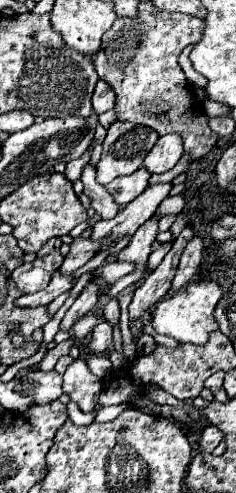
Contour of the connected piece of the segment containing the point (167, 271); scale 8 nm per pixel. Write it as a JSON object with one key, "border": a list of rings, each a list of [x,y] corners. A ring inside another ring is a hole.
{"border":[[[187,226],[177,240],[173,242],[173,248],[167,252],[167,256],[163,258],[163,262],[153,270],[153,274],[149,274],[145,278],[145,282],[135,290],[133,302],[129,306],[129,316],[131,320],[137,320],[139,316],[143,316],[143,312],[147,312],[153,304],[157,304],[171,288],[171,280],[175,276],[175,270],[179,266],[179,258],[183,248],[187,246],[187,242],[193,238],[193,230],[191,226]]]}

